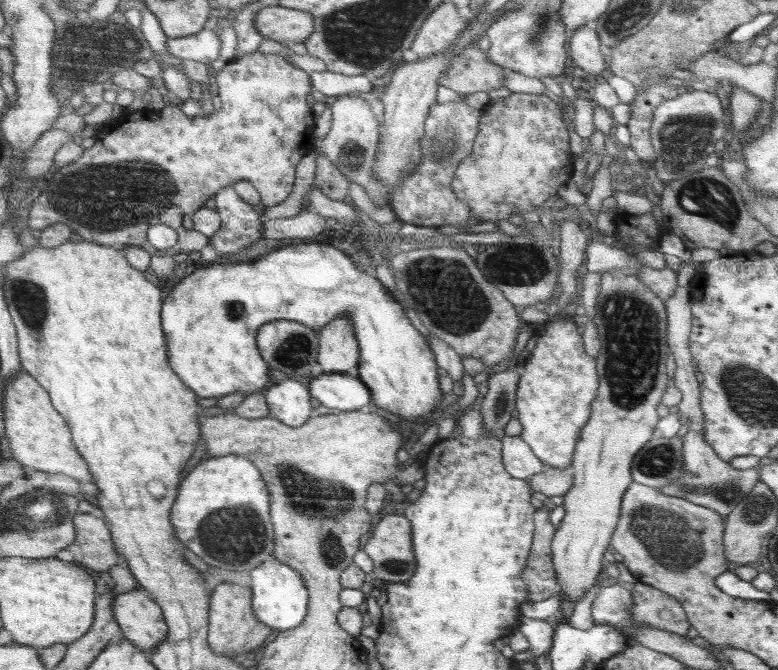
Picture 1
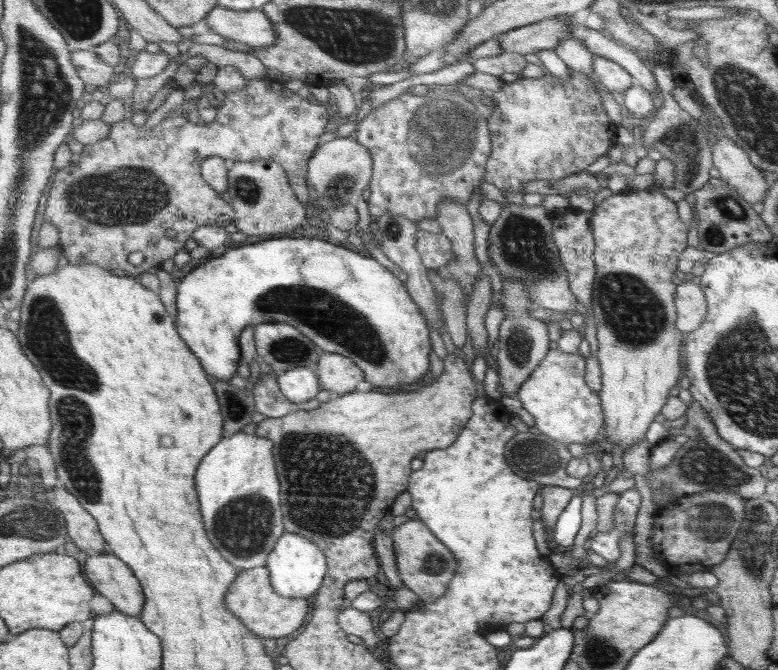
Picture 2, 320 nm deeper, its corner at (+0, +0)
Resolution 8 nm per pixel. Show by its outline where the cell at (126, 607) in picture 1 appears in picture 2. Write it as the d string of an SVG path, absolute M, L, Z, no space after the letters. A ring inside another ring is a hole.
M110 552L88 557L84 568L92 586L111 599L117 611L139 616L146 604L146 595L131 567Z

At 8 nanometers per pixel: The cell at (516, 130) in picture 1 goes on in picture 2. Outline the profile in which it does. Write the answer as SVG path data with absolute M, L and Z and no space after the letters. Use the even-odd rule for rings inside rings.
M569 68L569 73L570 78L564 80L550 73L540 78L522 77L504 83L494 94L496 108L488 118L490 124L487 124L491 151L485 164L484 181L497 186L502 194L510 192L525 195L523 182L555 181L582 172L616 144L617 125L608 119L601 92L595 82L583 72Z

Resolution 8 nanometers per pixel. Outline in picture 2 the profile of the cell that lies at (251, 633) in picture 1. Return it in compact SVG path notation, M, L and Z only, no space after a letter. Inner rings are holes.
M266 567L241 570L230 586L226 596L227 609L235 614L248 627L249 631L262 638L288 636L306 623L309 615L307 598L288 598L280 596L270 582Z

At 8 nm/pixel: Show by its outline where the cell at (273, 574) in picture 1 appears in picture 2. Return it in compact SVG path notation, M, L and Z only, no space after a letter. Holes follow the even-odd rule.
M284 532L268 553L266 568L274 590L283 597L310 598L322 586L328 567L323 550L298 534Z

